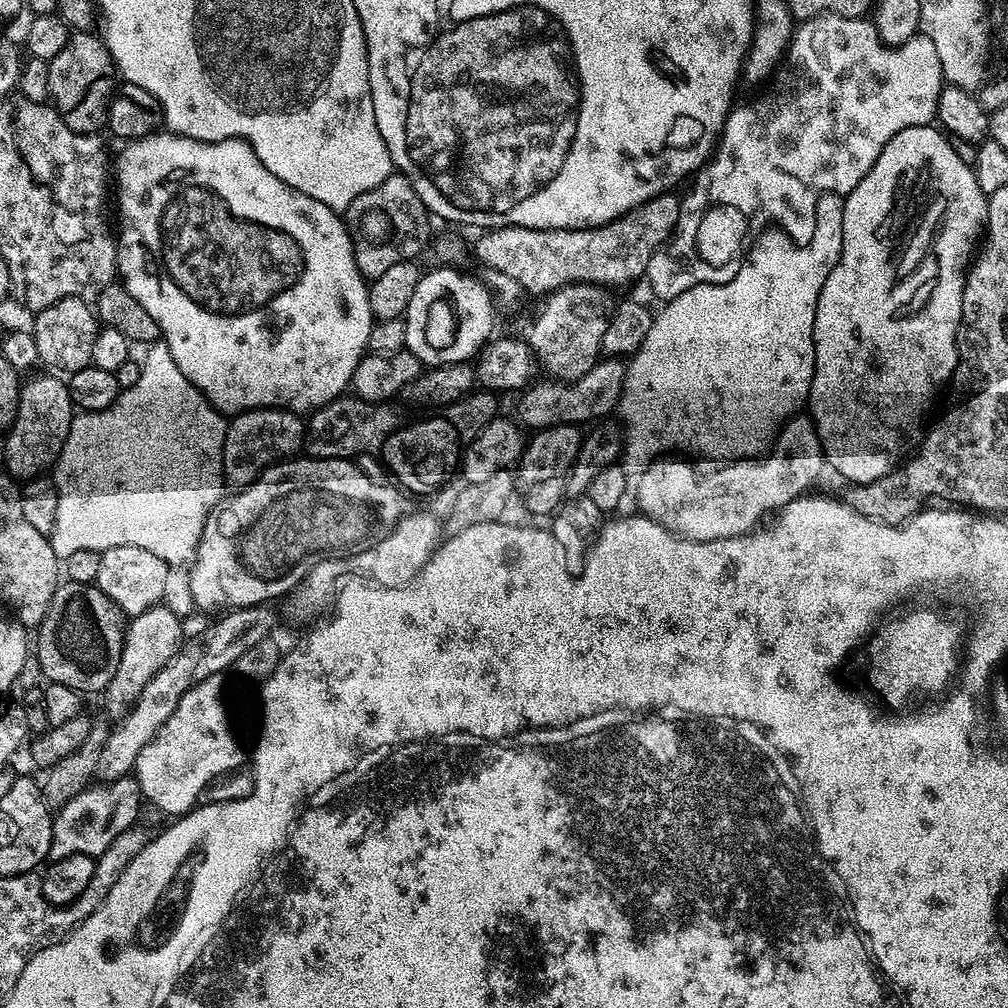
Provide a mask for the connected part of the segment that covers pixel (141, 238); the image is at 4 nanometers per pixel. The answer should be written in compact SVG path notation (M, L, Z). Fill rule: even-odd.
M160 130L153 135L145 136L142 140L131 141L125 148L128 149L121 154L120 161L116 160L114 164L114 180L115 183L116 180L120 183L120 234L118 233L116 246L116 270L126 291L134 294L134 298L138 298L138 303L145 308L146 314L150 314L150 318L154 318L154 322L158 322L163 343L168 345L174 362L178 362L178 370L182 370L182 374L186 374L188 381L208 399L213 408L223 410L228 414L249 412L252 408L282 408L297 414L308 414L341 395L351 385L354 370L360 359L366 354L370 330L374 323L374 317L370 310L370 298L368 297L369 281L358 270L356 255L352 253L352 235L348 233L348 225L342 219L341 213L290 186L286 186L286 182L282 182L282 178L270 174L270 170L266 170L266 166L262 166L262 162L256 157L256 152L245 140L205 142L192 140L189 136L177 136L175 132Z

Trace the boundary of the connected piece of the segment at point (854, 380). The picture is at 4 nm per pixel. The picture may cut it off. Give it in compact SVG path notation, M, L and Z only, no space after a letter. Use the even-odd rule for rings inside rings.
M932 124L910 126L890 142L878 154L872 169L854 186L854 190L843 197L844 209L842 210L841 226L841 254L837 264L830 270L825 285L818 294L817 310L814 314L814 378L812 389L808 391L806 401L810 409L820 445L824 451L824 458L829 469L832 468L844 480L849 480L849 485L863 486L890 474L897 466L917 447L925 427L924 415L936 396L940 387L947 385L956 371L958 353L956 351L956 335L960 329L962 318L962 294L966 273L974 259L974 253L982 240L982 233L988 223L988 197L978 186L973 165L962 162L951 146L949 137L939 127Z

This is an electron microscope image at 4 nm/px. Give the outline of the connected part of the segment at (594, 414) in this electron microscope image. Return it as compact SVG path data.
M601 358L587 372L576 380L547 378L539 384L533 383L519 393L520 420L519 423L531 430L553 428L555 424L574 424L584 426L587 420L599 421L607 417L611 408L615 409L620 402L620 394L624 390L626 364L620 358Z

